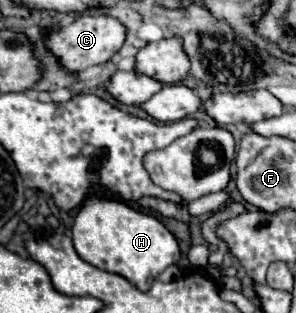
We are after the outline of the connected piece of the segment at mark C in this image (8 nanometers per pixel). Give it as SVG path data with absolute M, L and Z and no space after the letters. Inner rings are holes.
M80 16L70 26L64 26L60 32L54 32L48 40L48 48L62 60L66 70L80 74L92 64L102 64L110 60L126 40L126 26L112 16Z

